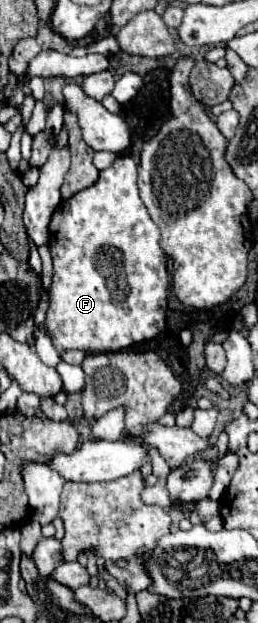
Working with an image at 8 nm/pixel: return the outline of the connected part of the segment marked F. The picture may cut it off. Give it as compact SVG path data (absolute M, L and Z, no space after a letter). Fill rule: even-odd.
M119 156L107 170L101 172L99 180L83 190L77 192L73 198L63 200L49 224L49 248L51 248L51 256L53 256L53 282L49 288L49 308L47 308L47 332L49 338L53 340L53 346L59 354L67 352L67 350L83 350L83 352L117 352L123 350L131 344L143 342L143 340L151 340L153 336L157 336L163 326L165 326L165 310L167 310L167 290L169 290L169 274L167 274L167 264L165 264L165 252L159 246L159 228L157 224L149 218L149 212L143 204L143 200L139 198L139 190L137 190L137 164L133 162L131 156Z

